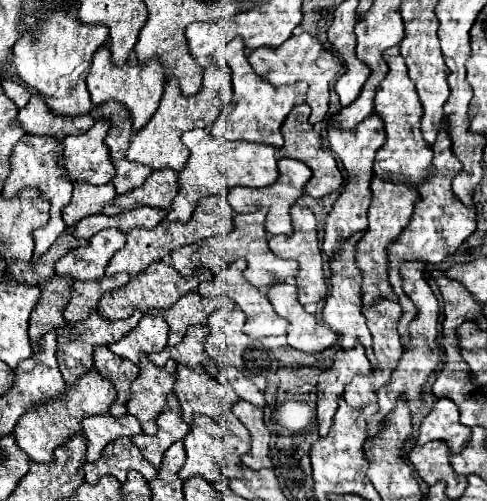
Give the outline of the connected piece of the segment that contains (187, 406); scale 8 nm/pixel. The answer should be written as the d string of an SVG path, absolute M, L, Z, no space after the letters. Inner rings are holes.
M181 364L181 366L177 366L177 378L175 378L175 384L173 384L173 392L175 392L175 396L179 400L179 406L181 406L181 418L187 424L193 424L193 416L191 414L205 414L205 416L211 416L215 422L219 422L225 430L229 430L235 436L239 436L241 440L249 442L247 428L233 414L233 404L239 400L239 396L235 394L235 390L227 382L221 384L217 378L209 376L201 366L187 368L187 366Z

